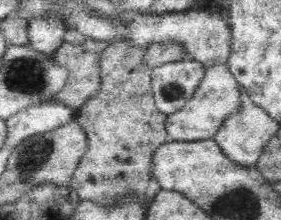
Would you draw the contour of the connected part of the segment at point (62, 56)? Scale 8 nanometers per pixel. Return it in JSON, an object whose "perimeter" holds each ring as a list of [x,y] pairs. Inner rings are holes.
{"perimeter":[[[85,37],[81,45],[64,41],[52,54],[53,60],[68,71],[64,88],[51,98],[78,110],[100,90],[100,59],[107,42]]]}

